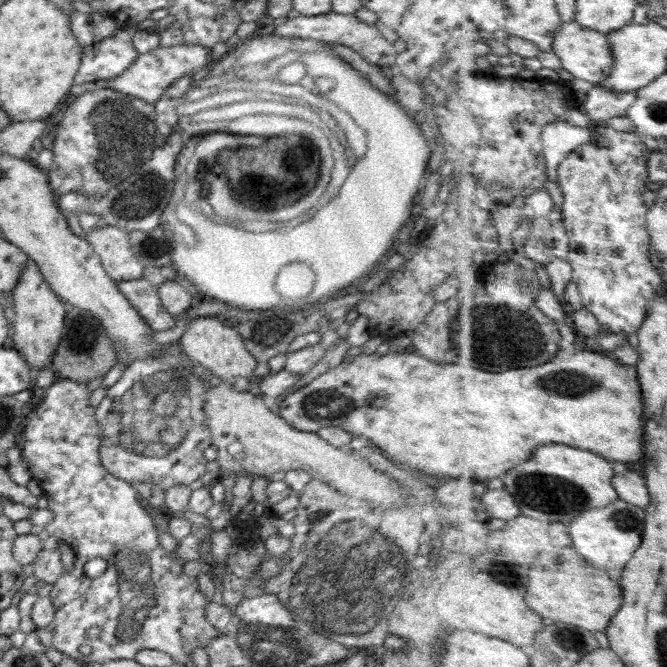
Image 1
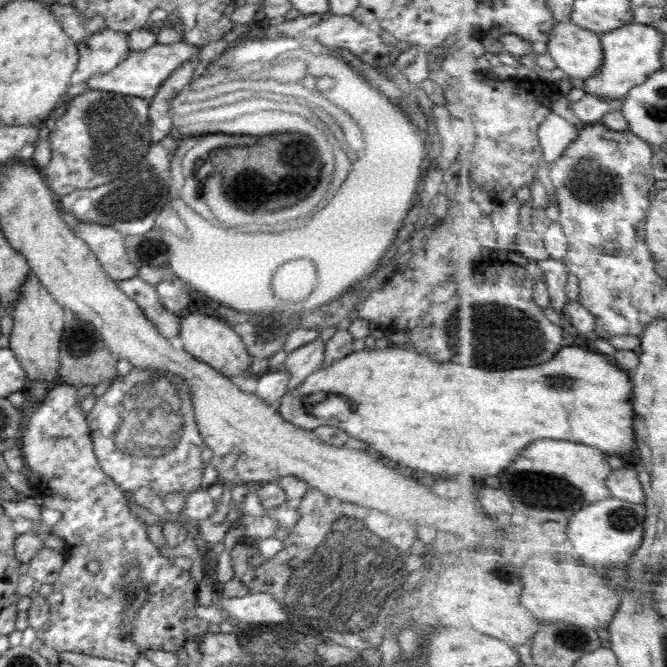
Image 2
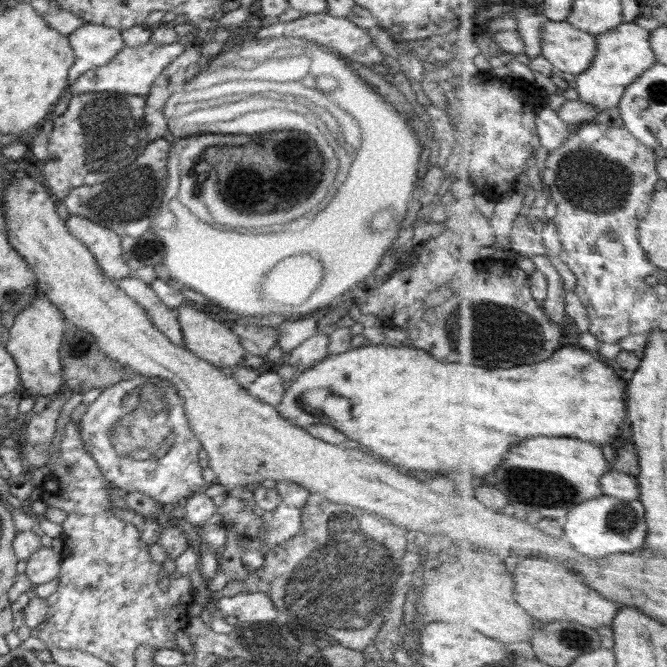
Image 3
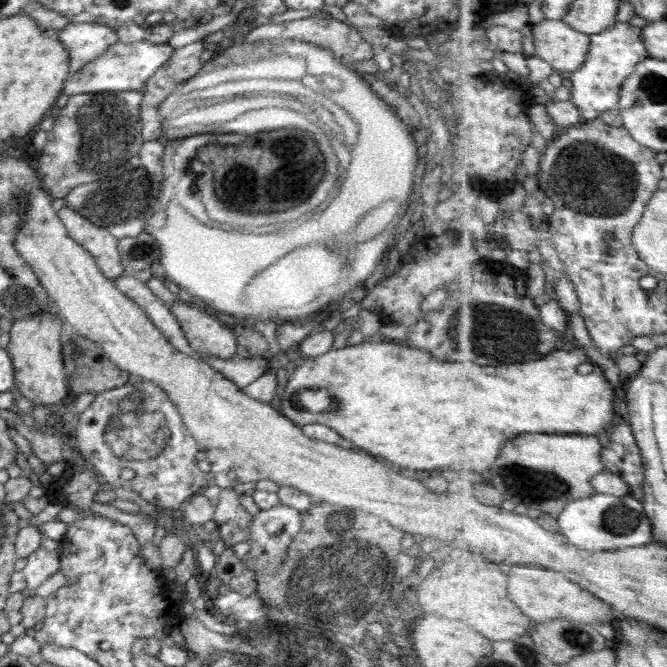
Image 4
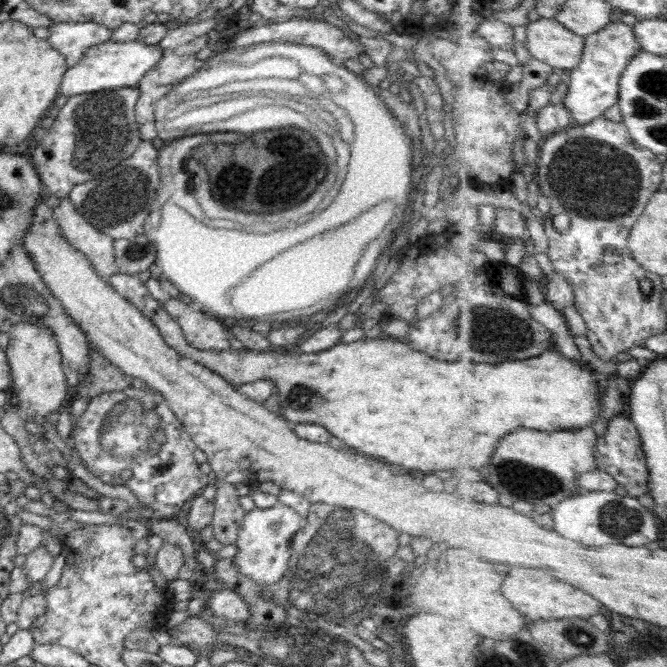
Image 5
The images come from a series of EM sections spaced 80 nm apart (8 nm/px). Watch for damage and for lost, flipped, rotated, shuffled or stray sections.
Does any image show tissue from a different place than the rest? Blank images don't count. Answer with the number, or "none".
none

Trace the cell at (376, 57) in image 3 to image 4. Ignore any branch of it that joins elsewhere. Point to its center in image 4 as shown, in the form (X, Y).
(346, 44)

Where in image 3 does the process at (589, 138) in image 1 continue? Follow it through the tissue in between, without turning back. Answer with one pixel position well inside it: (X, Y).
(555, 133)

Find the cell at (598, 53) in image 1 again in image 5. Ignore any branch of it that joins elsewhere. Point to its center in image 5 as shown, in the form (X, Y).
(548, 40)

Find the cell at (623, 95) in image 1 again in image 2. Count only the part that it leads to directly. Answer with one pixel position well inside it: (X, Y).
(592, 110)

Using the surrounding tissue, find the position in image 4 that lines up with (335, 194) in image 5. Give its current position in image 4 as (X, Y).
(335, 194)

